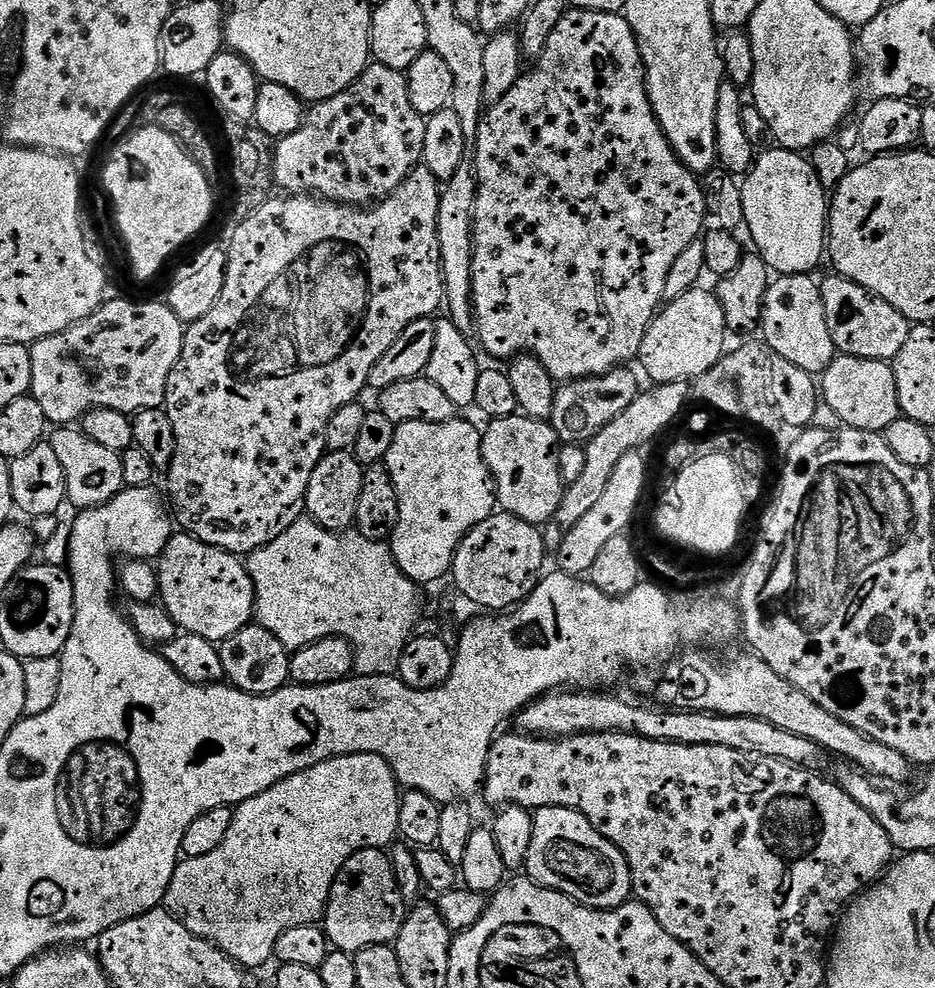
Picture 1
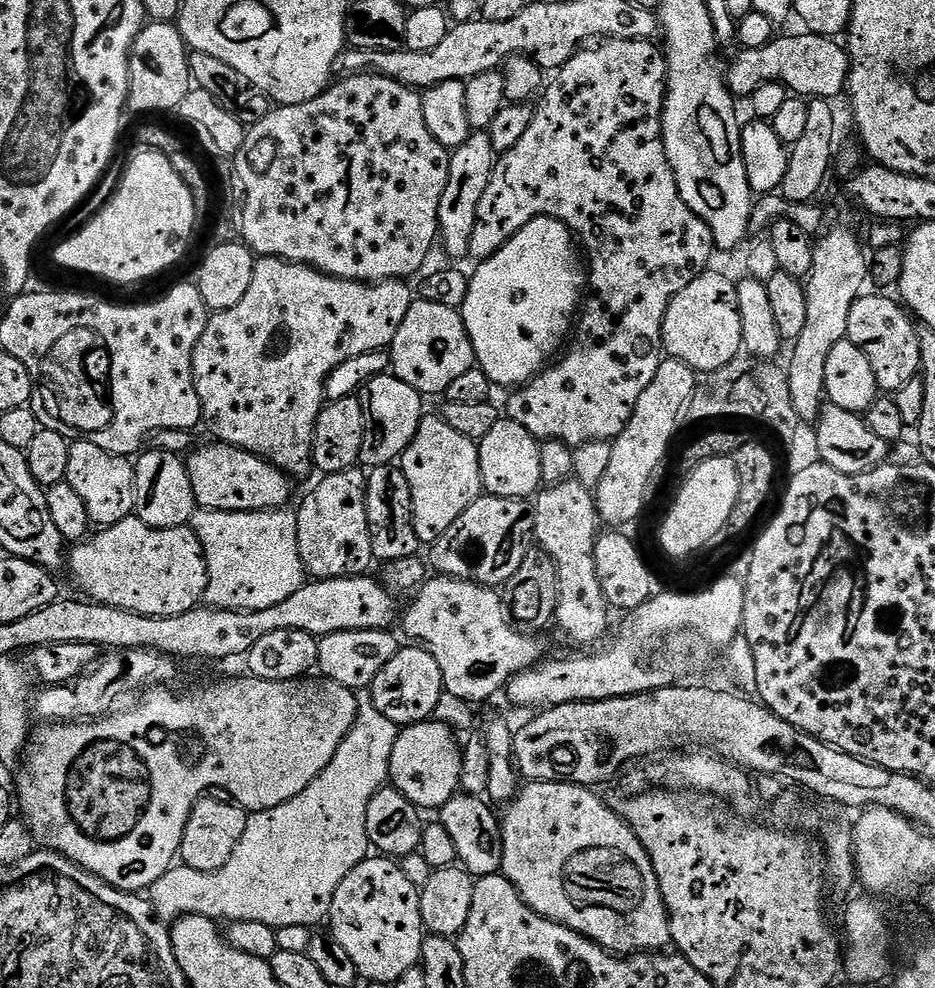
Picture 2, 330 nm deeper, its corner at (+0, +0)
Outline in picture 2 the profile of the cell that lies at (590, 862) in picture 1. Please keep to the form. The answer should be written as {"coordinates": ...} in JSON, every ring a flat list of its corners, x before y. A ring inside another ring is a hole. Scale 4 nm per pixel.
{"coordinates":[[525,783,502,812,502,874,537,914,601,944,613,954,647,954,667,949,672,935,654,866,632,827,611,803,603,804,592,792,595,791,591,787,582,784]]}

